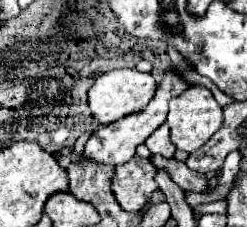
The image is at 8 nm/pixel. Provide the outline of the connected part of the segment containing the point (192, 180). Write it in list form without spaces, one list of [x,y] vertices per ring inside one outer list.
[[[151,157],[151,163],[155,167],[163,167],[171,179],[185,191],[197,191],[197,193],[205,193],[209,189],[209,181],[205,179],[203,173],[197,173],[197,171],[191,171],[185,163],[179,163],[175,159],[165,159],[165,157]]]

